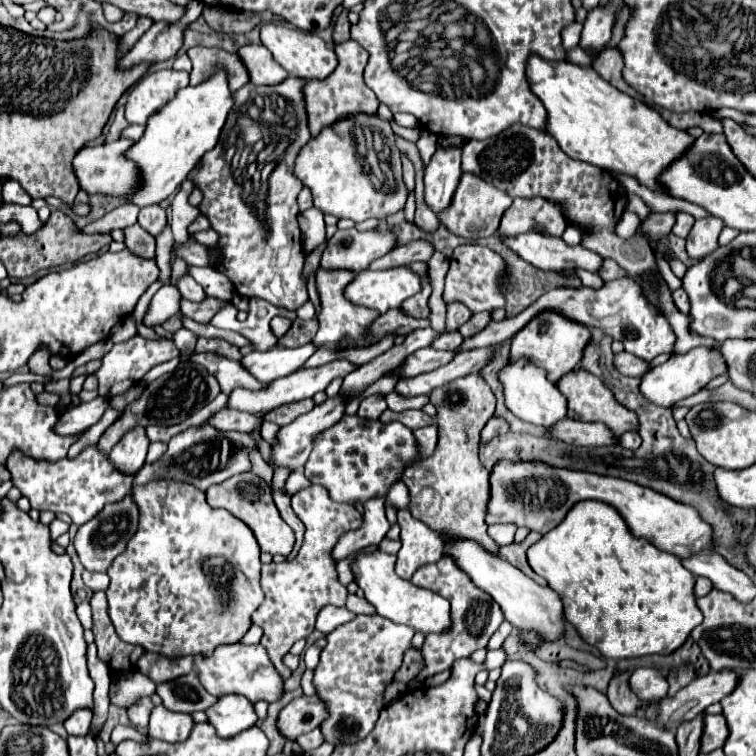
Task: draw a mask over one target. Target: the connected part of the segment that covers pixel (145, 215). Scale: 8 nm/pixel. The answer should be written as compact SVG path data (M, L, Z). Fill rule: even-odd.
M146 205L146 207L140 209L138 223L148 233L152 233L156 237L164 229L164 225L166 225L166 213L164 213L164 209L160 205Z

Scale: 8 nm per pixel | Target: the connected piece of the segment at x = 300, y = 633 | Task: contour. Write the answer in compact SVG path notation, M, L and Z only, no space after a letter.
M310 485L304 491L292 495L292 509L306 525L304 543L292 561L262 565L260 583L264 591L264 601L252 615L252 623L264 629L262 645L268 651L270 661L280 673L282 681L290 677L290 669L284 667L282 657L290 651L294 641L306 639L314 631L316 613L324 605L344 605L348 591L338 581L332 547L344 533L360 529L364 523L356 507L348 507L344 503L332 503L328 491L324 491L324 487L318 485Z

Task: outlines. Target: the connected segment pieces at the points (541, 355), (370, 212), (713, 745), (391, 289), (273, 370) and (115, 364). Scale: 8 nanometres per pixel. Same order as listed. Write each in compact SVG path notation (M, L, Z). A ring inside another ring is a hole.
M548 309L548 311L538 313L534 319L530 319L530 323L512 337L510 357L512 359L530 357L538 367L546 369L548 379L552 379L556 383L562 375L566 375L568 371L574 371L580 365L590 339L592 339L590 327L586 327L574 319L568 319L558 311Z
M356 115L346 117L330 127L326 127L318 137L310 139L298 159L296 159L296 177L302 179L306 187L310 187L314 197L314 207L318 207L322 213L330 213L334 217L346 217L352 221L366 221L366 219L388 219L390 215L398 213L406 205L408 189L402 179L402 167L400 167L400 151L394 145L394 133L390 129L390 123L372 115ZM358 127L368 127L372 131L378 131L384 137L386 147L390 149L390 157L386 161L386 171L380 171L380 179L374 181L364 171L364 167L358 161L356 155L356 135L354 131Z
M704 715L704 731L700 739L700 751L710 753L724 745L724 739L728 737L728 727L724 725L722 715Z
M408 267L384 271L360 271L344 289L344 297L360 307L378 309L380 313L400 307L408 297L420 291L420 279Z
M312 343L302 345L298 349L286 349L286 347L272 347L270 351L252 351L240 359L242 367L254 375L260 383L270 383L278 377L290 375L292 371L300 369L306 359L316 351Z
M134 335L132 339L114 345L102 357L100 369L94 373L94 377L98 379L98 395L102 395L106 399L114 399L116 395L122 395L134 385L134 381L140 381L146 375L146 371L150 371L150 367L164 363L168 359L174 359L178 355L180 355L180 351L174 347L174 343L170 339L156 341L156 339L144 339L140 335Z

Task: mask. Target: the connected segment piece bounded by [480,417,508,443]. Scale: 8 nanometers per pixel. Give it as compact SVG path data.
M492 417L492 419L486 423L486 427L482 429L480 441L482 441L482 443L488 443L488 441L492 441L496 435L500 435L500 433L504 433L504 431L508 431L508 423L502 421L502 419L494 419L494 417Z

